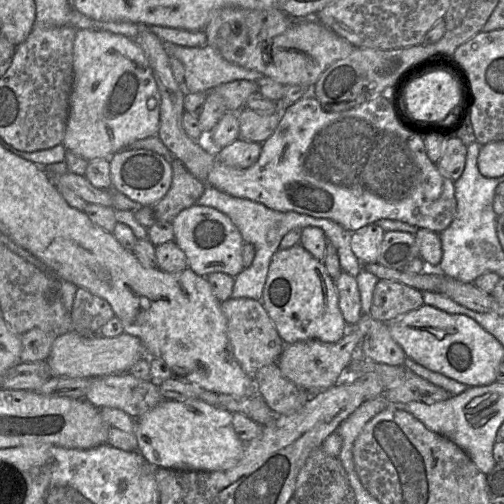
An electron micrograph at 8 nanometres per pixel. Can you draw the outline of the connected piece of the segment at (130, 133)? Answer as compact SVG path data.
M77 30L73 44L74 82L62 145L85 158L110 159L131 143L155 136L161 96L152 70L134 39L109 31Z

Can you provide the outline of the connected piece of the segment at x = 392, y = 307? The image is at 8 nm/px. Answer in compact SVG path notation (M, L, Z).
M379 280L369 312L374 320L388 322L424 305L422 291L394 281Z

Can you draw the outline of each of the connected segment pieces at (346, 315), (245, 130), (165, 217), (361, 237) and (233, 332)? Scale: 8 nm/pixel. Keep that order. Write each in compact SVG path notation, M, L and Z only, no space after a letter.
M342 271L335 280L335 285L343 318L348 326L354 326L363 315L357 280L347 272Z
M246 107L236 112L240 126L238 139L255 143L263 143L273 134L281 114L265 115Z
M173 159L172 184L167 194L153 207L155 219L172 223L184 209L196 205L207 186L194 177L179 159Z
M377 224L366 225L352 232L351 249L362 264L378 262L385 231Z
M230 298L221 303L221 309L227 319L227 336L233 355L249 376L255 378L257 371L263 366L278 363L286 344L261 301Z

